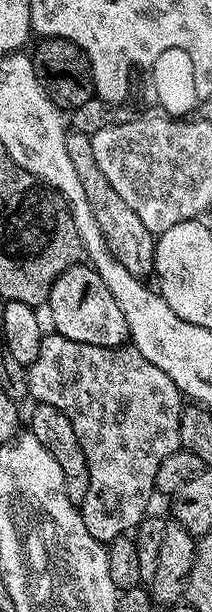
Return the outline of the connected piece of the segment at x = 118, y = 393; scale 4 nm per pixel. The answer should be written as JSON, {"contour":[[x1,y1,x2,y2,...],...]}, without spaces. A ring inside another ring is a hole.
{"contour":[[55,333,45,334,38,358,27,367,27,373,29,396,36,403,54,405,54,409,66,413,70,425,74,425,78,445,82,445,82,453,86,453,90,489,86,489,86,497,78,506,82,521,86,521,86,529,90,529,90,537,107,545,120,535,135,532,136,526,149,514,148,502,154,496,158,465,162,465,170,453,181,450,178,421,182,396,178,385,174,385,158,365,150,365,136,347,86,345]]}

